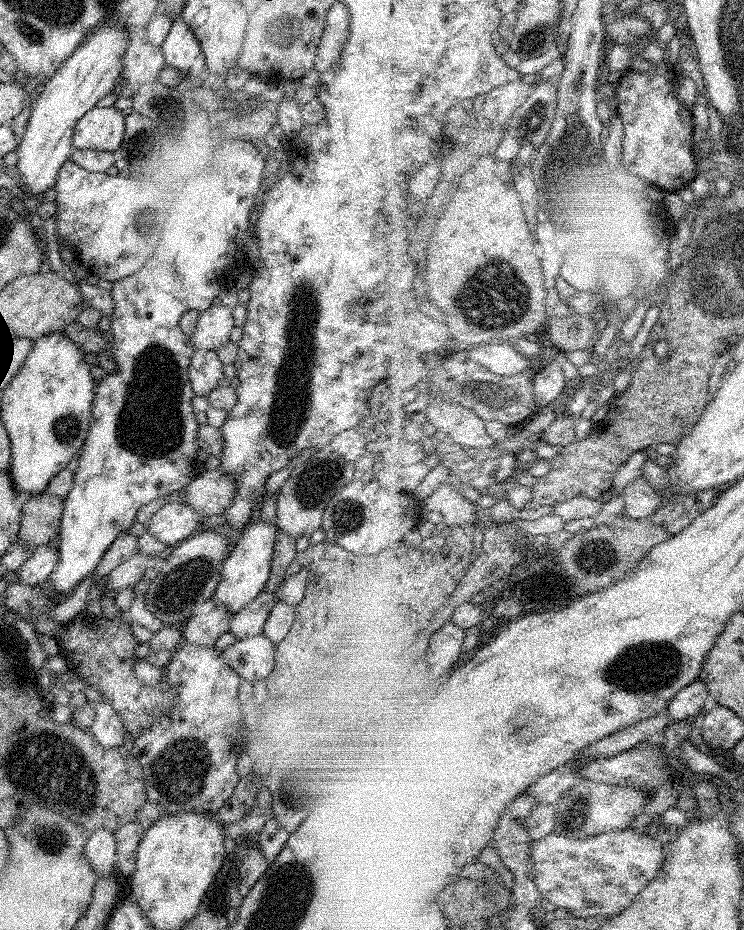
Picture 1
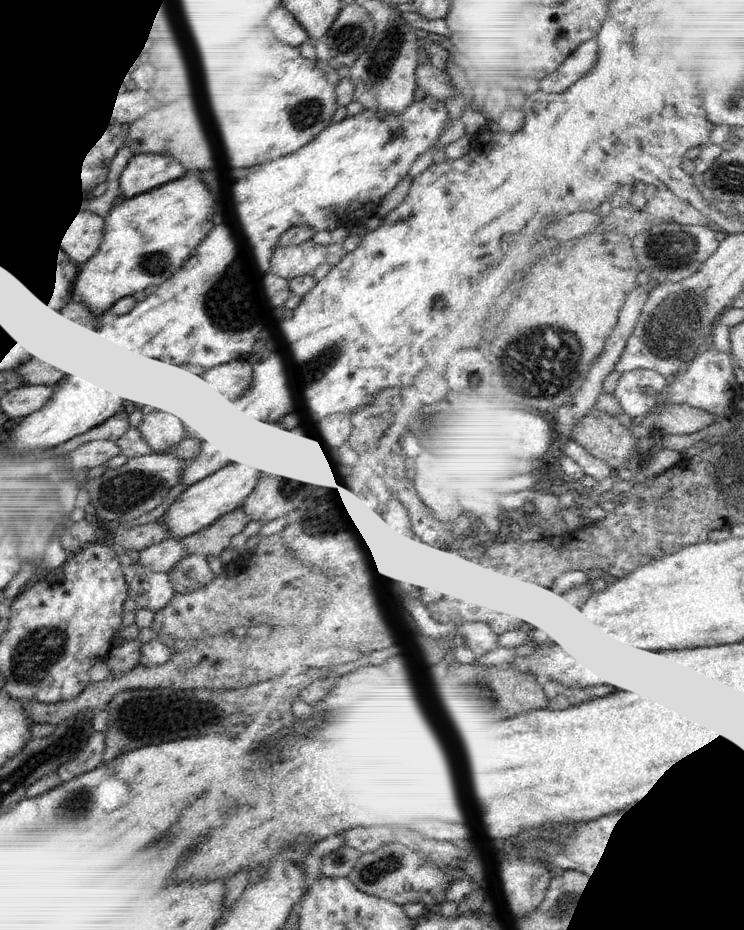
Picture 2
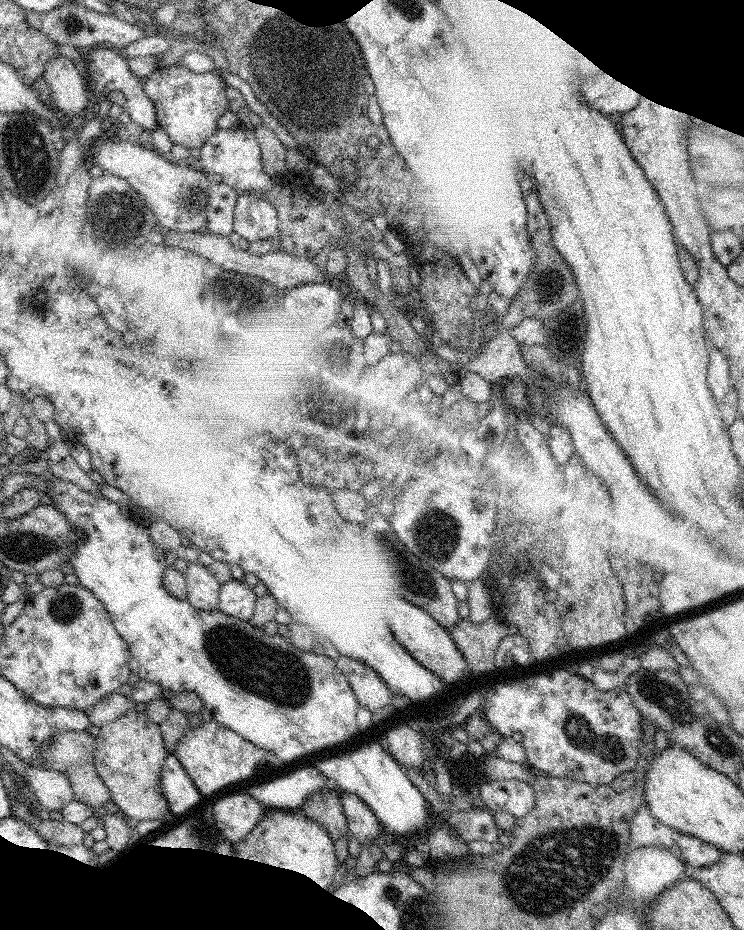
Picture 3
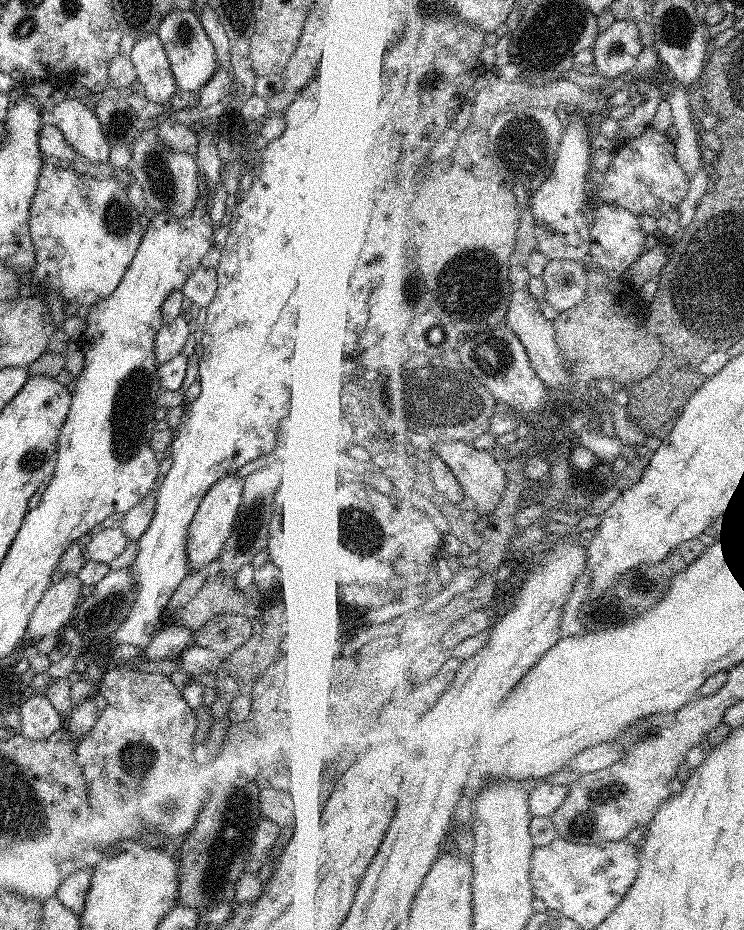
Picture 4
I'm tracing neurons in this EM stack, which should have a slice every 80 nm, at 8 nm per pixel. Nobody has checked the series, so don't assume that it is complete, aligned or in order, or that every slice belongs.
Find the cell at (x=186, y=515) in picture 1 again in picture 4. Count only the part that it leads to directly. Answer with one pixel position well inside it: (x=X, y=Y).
(x=105, y=545)

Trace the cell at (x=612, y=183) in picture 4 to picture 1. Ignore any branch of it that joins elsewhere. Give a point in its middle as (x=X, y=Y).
(x=657, y=143)

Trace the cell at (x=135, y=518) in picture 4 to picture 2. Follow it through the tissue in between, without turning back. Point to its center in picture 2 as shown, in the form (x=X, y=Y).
(x=225, y=383)

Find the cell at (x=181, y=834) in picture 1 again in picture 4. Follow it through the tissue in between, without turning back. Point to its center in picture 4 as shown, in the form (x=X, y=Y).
(x=133, y=886)

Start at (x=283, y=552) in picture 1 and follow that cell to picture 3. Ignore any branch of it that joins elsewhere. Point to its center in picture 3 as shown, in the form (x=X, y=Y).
(x=479, y=645)

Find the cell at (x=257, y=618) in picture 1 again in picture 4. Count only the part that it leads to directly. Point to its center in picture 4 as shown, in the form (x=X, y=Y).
(x=172, y=640)

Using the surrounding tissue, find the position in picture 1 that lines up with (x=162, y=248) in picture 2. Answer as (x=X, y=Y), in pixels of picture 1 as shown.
(x=59, y=418)

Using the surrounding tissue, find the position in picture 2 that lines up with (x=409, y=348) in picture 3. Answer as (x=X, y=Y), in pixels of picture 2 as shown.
(x=461, y=526)

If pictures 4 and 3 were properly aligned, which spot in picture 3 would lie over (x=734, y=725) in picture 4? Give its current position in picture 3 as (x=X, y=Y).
(x=727, y=256)

